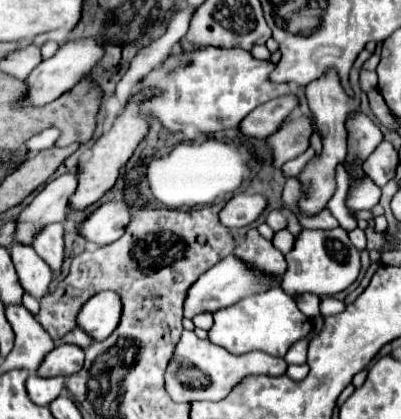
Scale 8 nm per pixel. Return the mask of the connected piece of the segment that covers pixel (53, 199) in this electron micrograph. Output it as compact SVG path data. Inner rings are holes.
M69 170L67 174L49 180L45 188L17 218L15 240L21 244L31 244L33 234L37 234L37 226L47 226L49 222L63 222L69 212L67 208L75 190L77 190L77 170Z

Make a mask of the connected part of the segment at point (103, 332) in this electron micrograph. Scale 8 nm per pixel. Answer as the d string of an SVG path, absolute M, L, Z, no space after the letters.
M99 292L89 298L77 314L77 326L91 336L91 340L105 340L121 318L121 300L113 292Z

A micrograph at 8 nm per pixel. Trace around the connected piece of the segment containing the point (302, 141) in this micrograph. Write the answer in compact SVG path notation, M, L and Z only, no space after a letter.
M305 116L287 120L275 134L267 138L267 144L273 152L273 168L281 168L287 160L297 158L309 148L311 124Z

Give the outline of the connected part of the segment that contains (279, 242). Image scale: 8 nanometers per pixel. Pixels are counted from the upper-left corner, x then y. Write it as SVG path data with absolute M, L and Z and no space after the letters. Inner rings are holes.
M287 228L279 230L279 232L275 232L275 236L273 236L273 244L277 246L277 250L281 250L283 254L287 254L287 252L293 248L293 234L291 234Z

